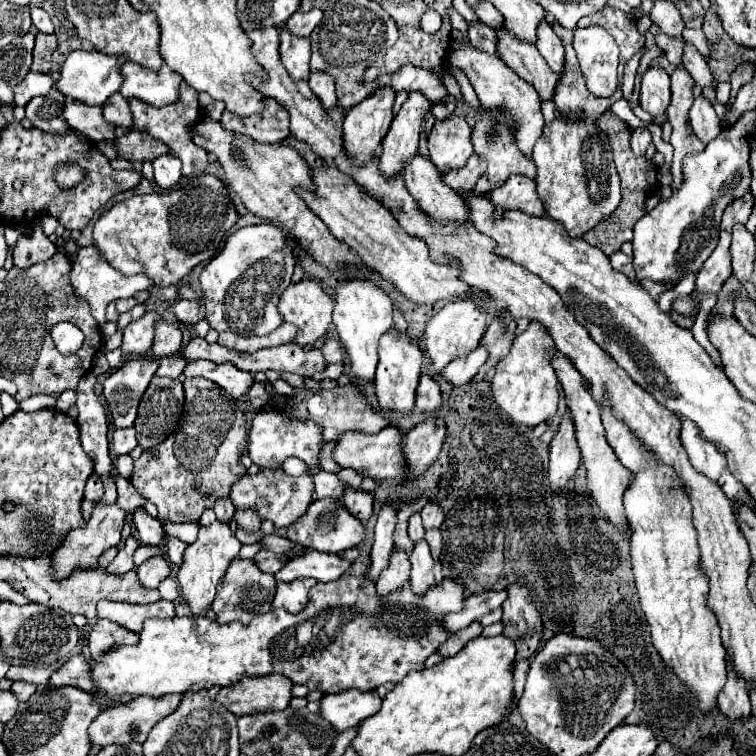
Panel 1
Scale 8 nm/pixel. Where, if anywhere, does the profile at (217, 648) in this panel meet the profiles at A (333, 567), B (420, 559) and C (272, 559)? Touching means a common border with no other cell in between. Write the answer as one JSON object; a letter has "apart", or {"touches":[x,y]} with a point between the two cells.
{"A":{"touches":[331,580]},"B":{"touches":[420,594]},"C":"apart"}

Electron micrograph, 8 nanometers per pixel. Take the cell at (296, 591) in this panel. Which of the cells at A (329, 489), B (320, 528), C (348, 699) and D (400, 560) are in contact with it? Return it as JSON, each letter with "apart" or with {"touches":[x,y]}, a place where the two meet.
{"A":"apart","B":"apart","C":"apart","D":"apart"}

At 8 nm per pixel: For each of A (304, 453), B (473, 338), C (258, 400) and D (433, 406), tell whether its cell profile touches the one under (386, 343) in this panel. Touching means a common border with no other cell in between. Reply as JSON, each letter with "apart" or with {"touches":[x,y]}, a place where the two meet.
{"A":"apart","B":{"touches":[421,350]},"C":"apart","D":{"touches":[417,387]}}

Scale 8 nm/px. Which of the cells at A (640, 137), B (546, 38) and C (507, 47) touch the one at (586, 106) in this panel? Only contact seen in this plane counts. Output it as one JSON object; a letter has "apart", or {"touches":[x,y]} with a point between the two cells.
{"A":"apart","B":{"touches":[563,47]},"C":{"touches":[556,87]}}

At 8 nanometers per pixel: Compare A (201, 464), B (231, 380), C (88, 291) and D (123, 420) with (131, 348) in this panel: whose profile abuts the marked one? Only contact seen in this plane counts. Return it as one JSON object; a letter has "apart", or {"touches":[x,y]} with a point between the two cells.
{"A":"apart","B":"apart","C":"apart","D":{"touches":[137,359]}}

